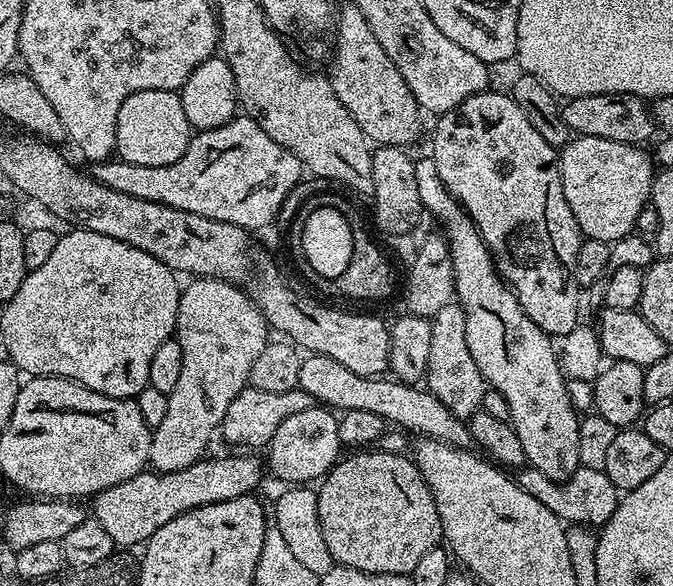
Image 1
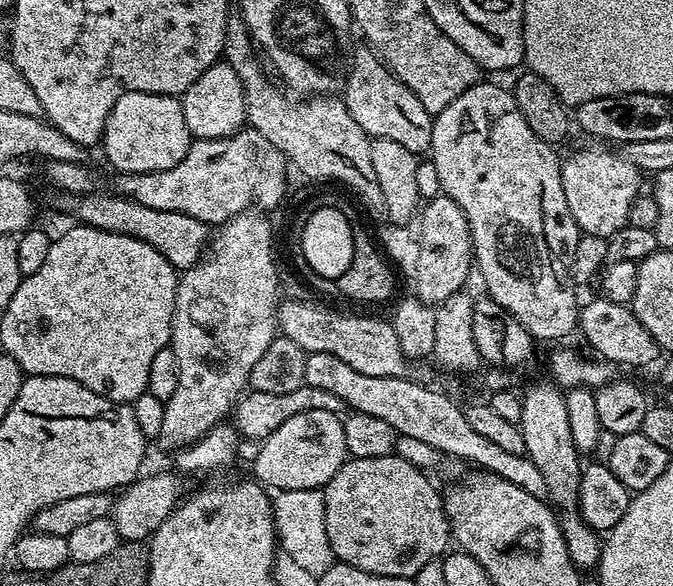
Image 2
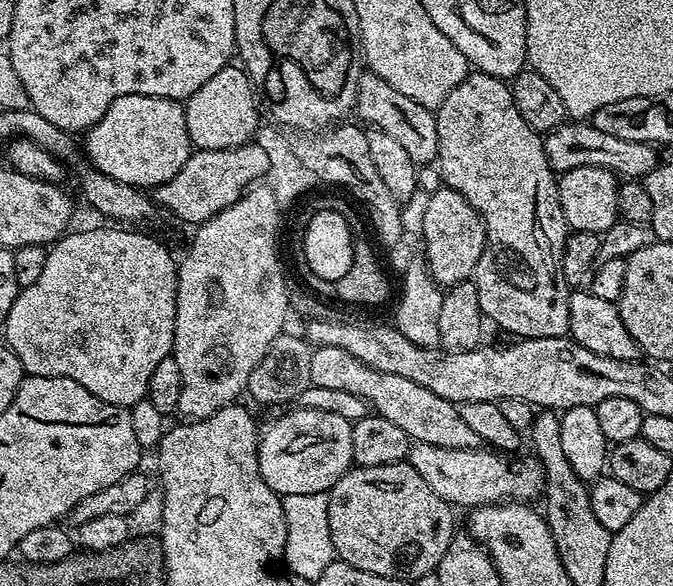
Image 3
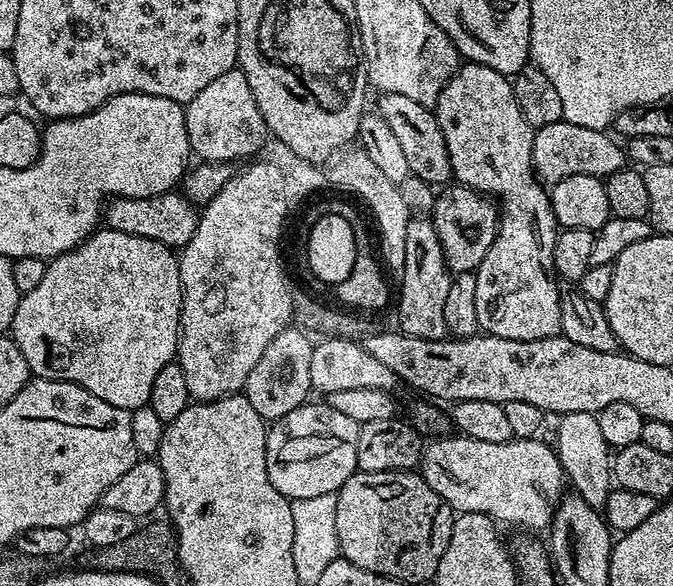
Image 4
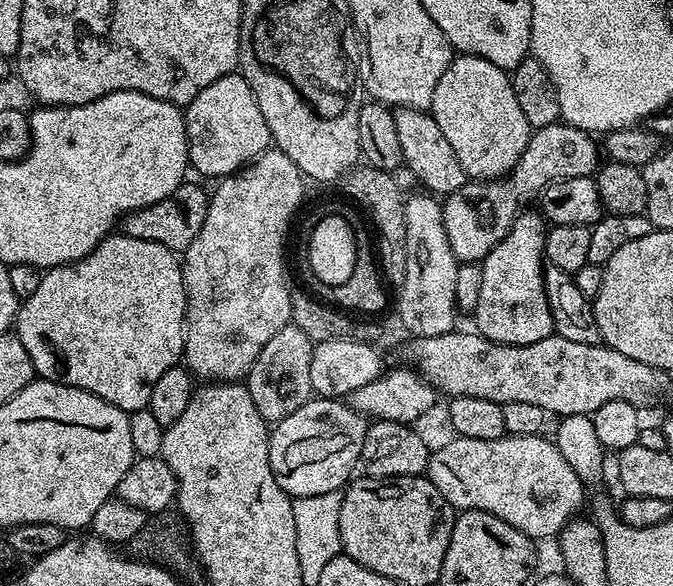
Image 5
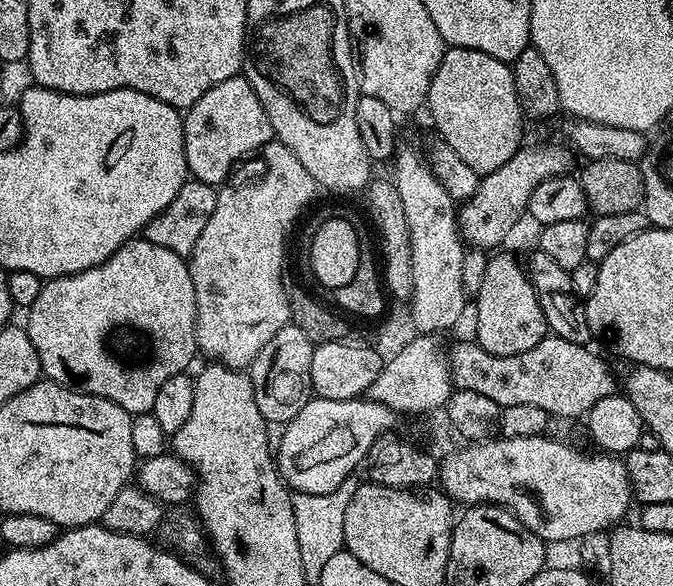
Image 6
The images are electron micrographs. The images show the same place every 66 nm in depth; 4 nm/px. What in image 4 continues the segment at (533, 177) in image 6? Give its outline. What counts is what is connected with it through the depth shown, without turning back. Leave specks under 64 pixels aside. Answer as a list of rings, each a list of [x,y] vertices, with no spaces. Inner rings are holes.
[[[563,119],[550,122],[549,126],[537,129],[533,136],[532,164],[537,177],[547,185],[557,184],[562,178],[574,174],[590,174],[607,178],[626,166],[626,152],[608,137],[607,131],[586,126],[574,126],[574,122]],[[452,184],[441,192],[443,193],[432,208],[430,219],[438,234],[438,242],[442,244],[444,262],[448,265],[448,271],[453,274],[475,272],[482,258],[486,258],[486,250],[494,246],[499,209],[489,197],[464,185]]]

